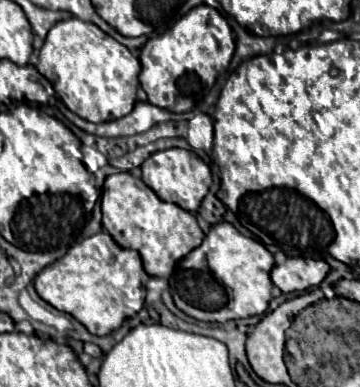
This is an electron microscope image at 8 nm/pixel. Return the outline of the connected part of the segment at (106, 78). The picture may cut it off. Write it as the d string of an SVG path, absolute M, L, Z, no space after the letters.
M79 18L57 22L39 50L37 70L53 84L63 104L83 120L97 124L117 120L127 116L135 106L141 64L123 44L109 38L93 22Z

